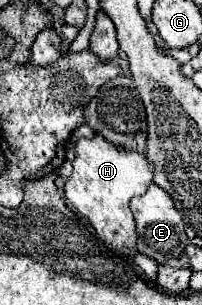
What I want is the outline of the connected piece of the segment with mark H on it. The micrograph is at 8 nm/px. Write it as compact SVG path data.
M95 133L93 139L79 139L75 143L73 173L65 183L65 197L77 211L81 211L89 219L89 223L105 243L133 259L133 255L137 253L137 235L129 201L135 195L143 195L151 181L153 163L149 163L147 155L133 149L125 151L123 147L115 147L107 139L101 139L99 133Z

